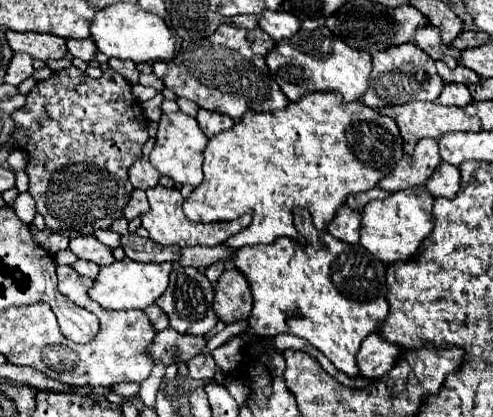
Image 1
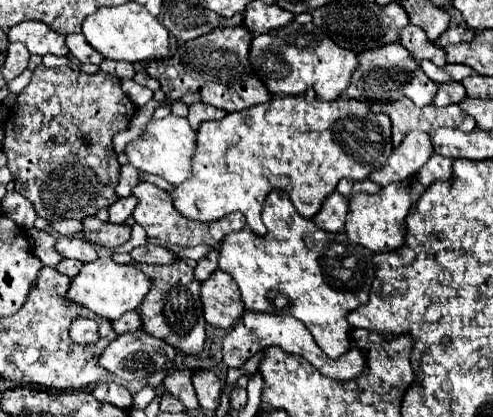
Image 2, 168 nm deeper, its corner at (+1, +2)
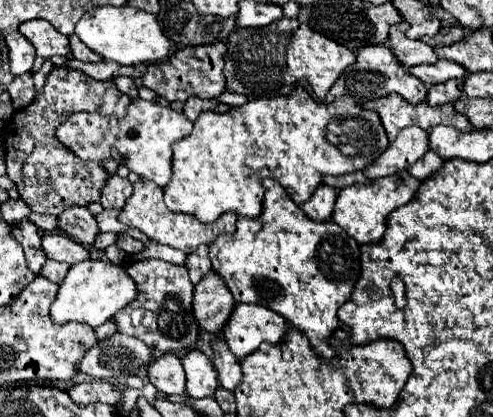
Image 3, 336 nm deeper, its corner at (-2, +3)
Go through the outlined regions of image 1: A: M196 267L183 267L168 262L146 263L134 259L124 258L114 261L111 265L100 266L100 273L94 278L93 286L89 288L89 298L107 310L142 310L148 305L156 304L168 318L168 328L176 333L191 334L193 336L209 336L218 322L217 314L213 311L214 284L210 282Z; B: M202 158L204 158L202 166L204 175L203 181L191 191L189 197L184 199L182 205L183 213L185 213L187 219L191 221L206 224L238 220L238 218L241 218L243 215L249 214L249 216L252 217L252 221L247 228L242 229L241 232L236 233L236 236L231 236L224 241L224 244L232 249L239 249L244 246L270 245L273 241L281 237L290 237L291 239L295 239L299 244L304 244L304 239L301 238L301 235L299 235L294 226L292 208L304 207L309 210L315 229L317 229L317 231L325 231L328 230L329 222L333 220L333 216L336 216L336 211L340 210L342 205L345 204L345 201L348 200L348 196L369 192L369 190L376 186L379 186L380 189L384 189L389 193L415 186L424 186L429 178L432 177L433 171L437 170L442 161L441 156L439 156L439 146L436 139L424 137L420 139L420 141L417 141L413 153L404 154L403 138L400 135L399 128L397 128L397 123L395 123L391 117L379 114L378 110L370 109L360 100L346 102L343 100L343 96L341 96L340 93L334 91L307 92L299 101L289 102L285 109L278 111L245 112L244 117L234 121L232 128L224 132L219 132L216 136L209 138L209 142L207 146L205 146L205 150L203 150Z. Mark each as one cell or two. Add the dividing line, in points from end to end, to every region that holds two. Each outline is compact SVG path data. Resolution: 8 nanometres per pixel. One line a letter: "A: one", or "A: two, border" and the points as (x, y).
A: two, border (174, 264), (168, 274), (168, 284), (154, 303)
B: two, border (404, 154), (378, 182), (378, 185)

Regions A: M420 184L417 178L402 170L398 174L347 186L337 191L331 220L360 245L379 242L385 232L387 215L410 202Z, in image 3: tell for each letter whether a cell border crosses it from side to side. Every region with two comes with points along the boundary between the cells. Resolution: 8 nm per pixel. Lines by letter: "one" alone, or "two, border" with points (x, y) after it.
A: one

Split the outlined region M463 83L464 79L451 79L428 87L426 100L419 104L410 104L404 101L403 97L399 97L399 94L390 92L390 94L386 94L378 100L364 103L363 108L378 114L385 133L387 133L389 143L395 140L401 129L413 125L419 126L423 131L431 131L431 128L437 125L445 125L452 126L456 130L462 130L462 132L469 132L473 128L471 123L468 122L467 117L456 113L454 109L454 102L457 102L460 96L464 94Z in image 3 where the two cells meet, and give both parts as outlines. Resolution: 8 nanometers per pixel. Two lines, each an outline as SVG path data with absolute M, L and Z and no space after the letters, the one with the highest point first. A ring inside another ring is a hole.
M451 79L428 87L427 97L424 101L432 107L457 102L464 94L463 83L464 79Z
M390 92L378 100L368 101L363 108L378 114L389 143L393 142L399 131L406 126L419 126L423 131L431 131L431 128L437 125L452 126L462 132L469 132L473 128L467 117L455 112L454 103L435 107L428 106L425 101L410 104L395 92Z

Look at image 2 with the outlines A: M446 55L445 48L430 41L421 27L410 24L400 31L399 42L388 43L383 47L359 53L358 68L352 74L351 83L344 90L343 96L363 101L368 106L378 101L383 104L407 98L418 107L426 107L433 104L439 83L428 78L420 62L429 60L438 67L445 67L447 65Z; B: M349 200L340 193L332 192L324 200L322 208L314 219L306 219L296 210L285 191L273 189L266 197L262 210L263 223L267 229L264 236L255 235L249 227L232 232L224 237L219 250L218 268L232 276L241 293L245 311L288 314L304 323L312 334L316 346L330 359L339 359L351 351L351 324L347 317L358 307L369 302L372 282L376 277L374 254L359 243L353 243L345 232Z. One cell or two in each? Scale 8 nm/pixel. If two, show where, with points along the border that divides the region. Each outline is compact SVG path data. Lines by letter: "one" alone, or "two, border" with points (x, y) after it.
A: two, border (398, 42), (409, 52), (419, 62)
B: two, border (313, 219), (325, 230), (344, 232)

